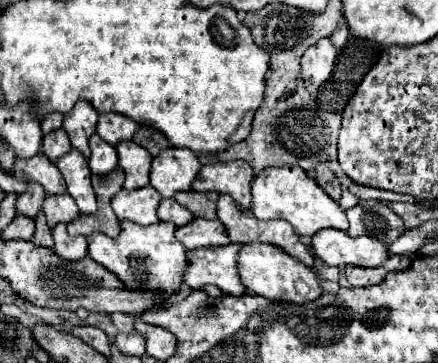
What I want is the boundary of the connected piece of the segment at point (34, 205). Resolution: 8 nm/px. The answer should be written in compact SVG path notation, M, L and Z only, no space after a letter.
M28 183L26 191L16 199L16 211L28 217L36 217L44 203L44 189L38 183Z

